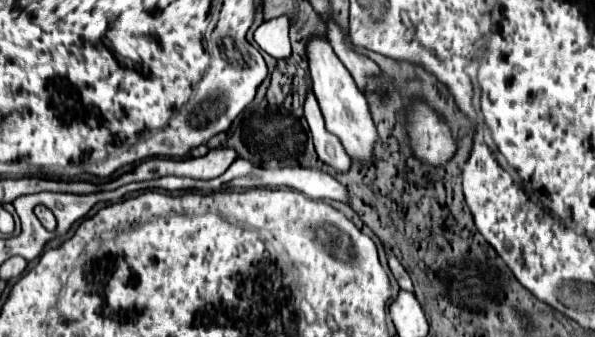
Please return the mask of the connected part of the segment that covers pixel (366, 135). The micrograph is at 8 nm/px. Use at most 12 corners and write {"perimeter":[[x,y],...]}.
{"perimeter":[[325,36],[307,40],[313,92],[353,160],[377,130],[363,92]]}

